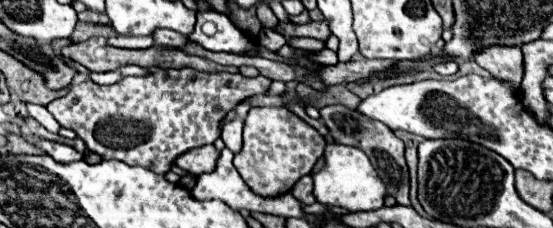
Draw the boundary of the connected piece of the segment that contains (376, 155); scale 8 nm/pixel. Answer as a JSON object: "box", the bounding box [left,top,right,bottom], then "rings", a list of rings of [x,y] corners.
{"box":[320,104,410,206],"rings":[[[340,104],[338,106],[324,106],[320,110],[320,118],[328,126],[334,142],[346,144],[346,146],[356,146],[372,160],[372,166],[376,168],[378,176],[384,180],[388,194],[394,196],[398,204],[402,204],[402,206],[410,204],[410,198],[408,198],[408,166],[404,160],[404,142],[400,138],[396,138],[394,132],[386,124],[380,124],[380,122],[376,122],[376,120],[356,112],[356,110],[340,106]]]}

